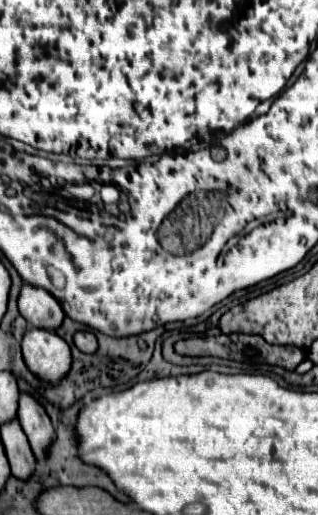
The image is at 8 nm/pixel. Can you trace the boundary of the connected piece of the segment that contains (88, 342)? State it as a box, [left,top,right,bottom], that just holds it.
[75,331,97,353]

